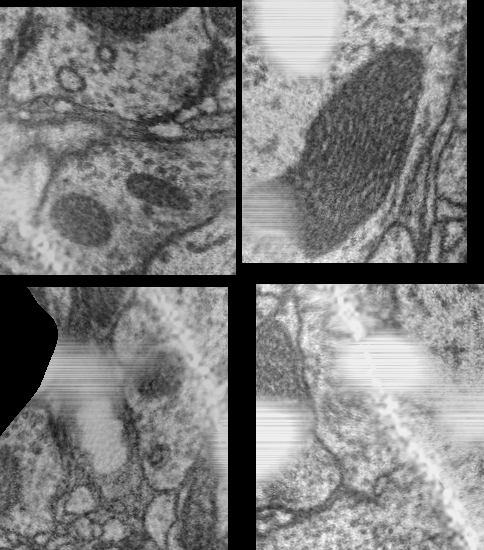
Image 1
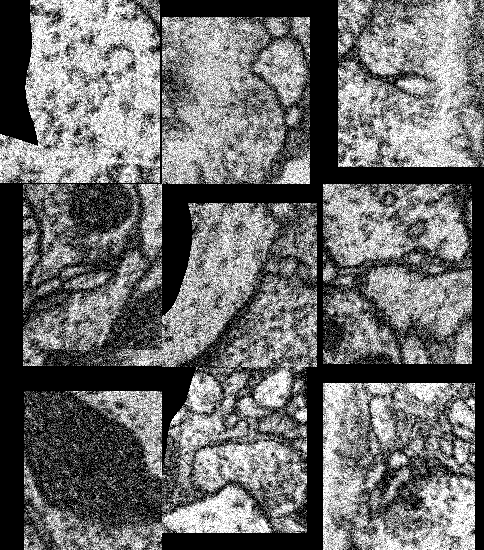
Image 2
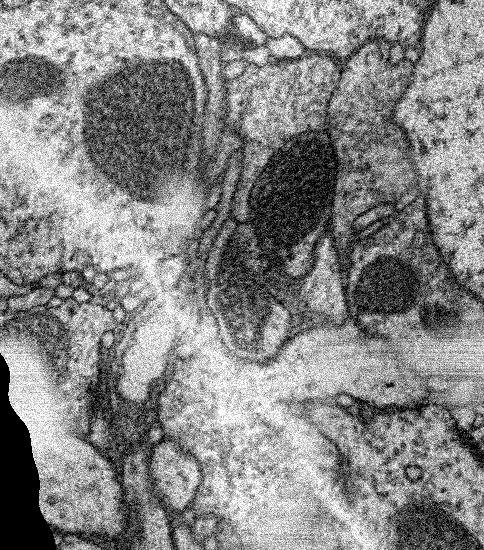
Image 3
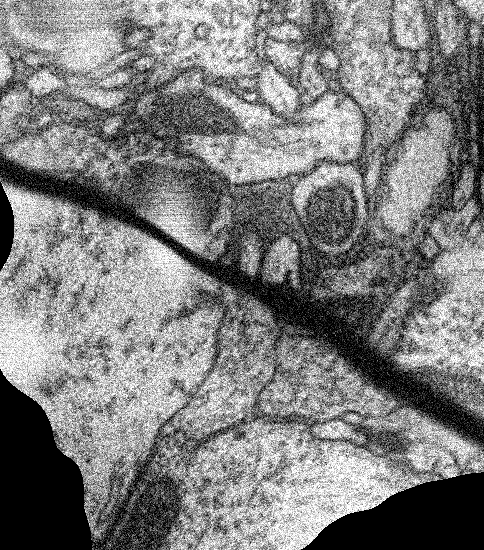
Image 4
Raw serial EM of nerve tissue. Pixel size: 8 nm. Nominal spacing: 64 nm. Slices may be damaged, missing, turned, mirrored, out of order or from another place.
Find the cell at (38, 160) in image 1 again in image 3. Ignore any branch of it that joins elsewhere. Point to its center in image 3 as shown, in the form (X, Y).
(322, 291)

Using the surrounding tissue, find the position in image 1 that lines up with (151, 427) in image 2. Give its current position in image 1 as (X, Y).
(296, 111)

